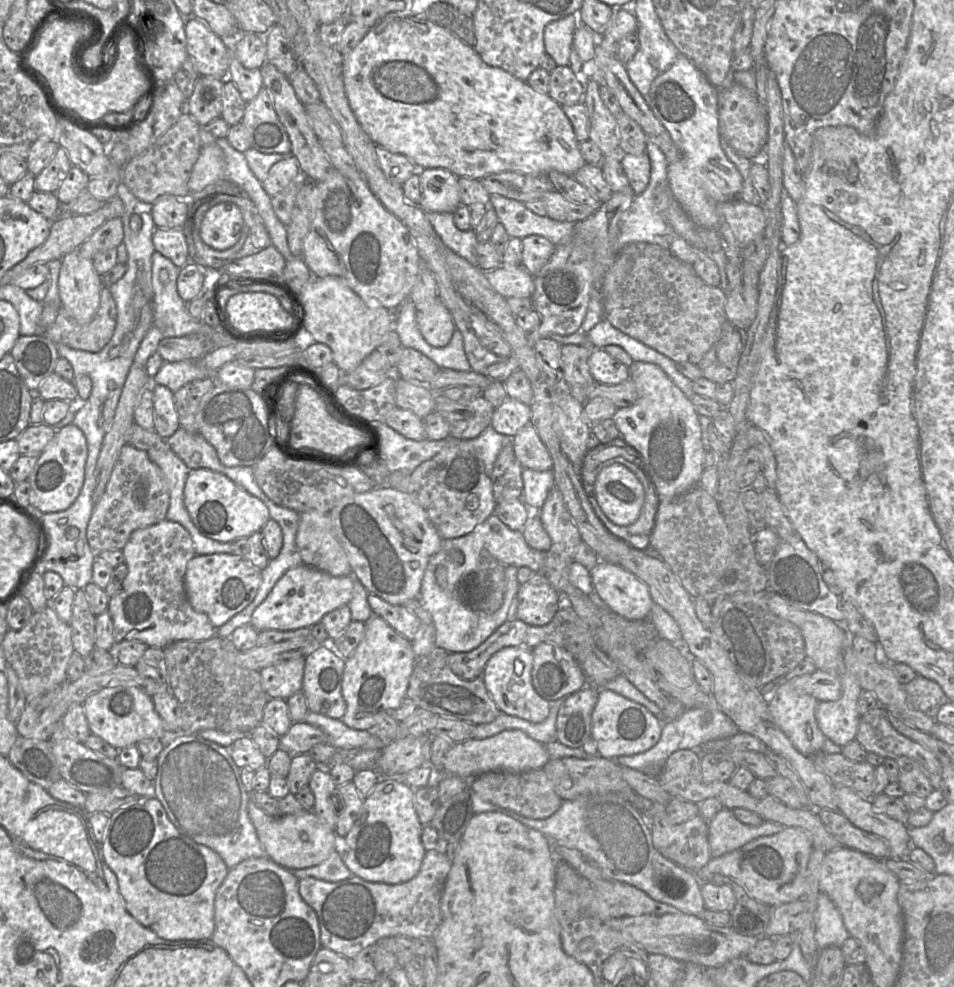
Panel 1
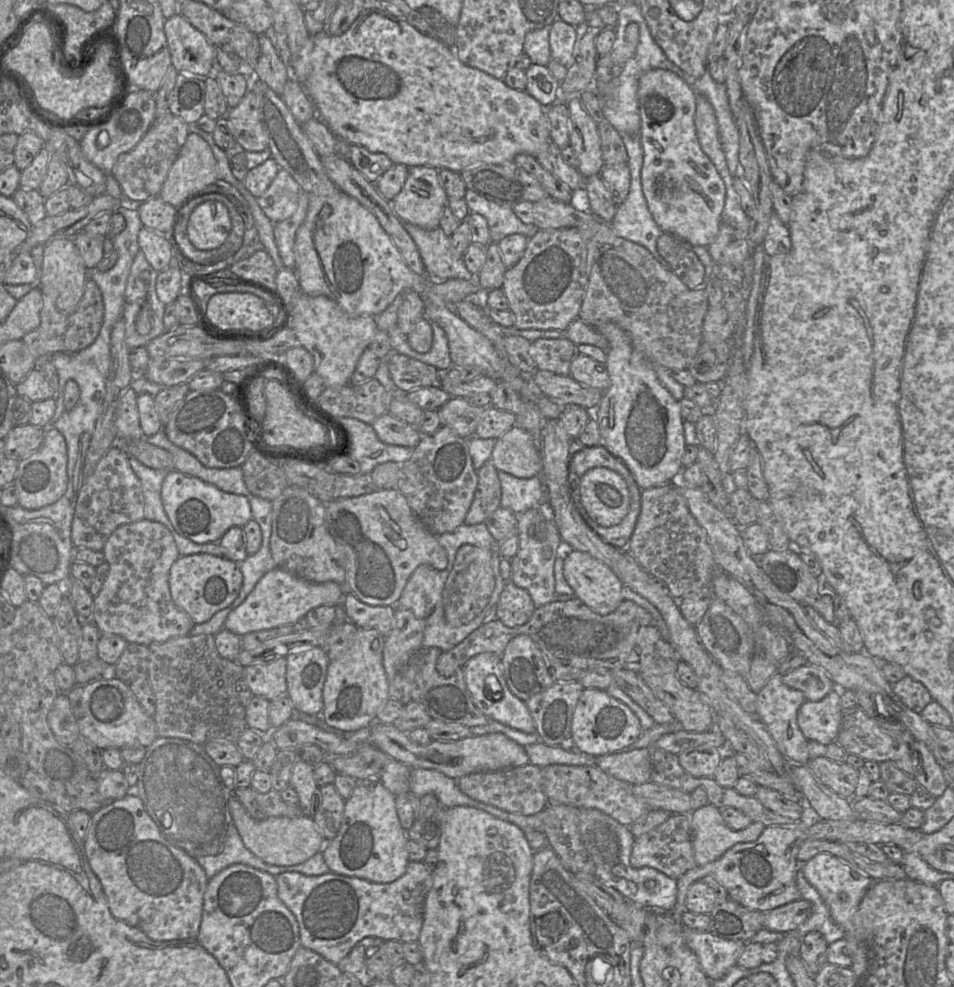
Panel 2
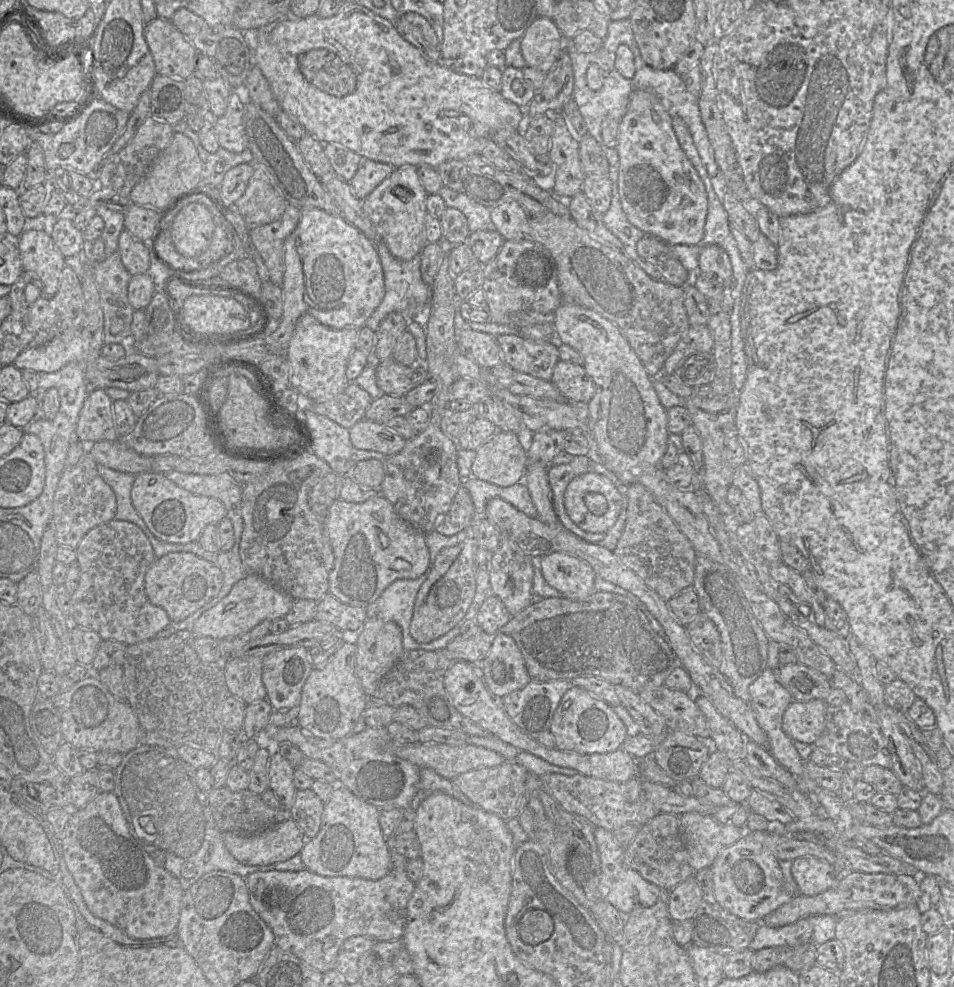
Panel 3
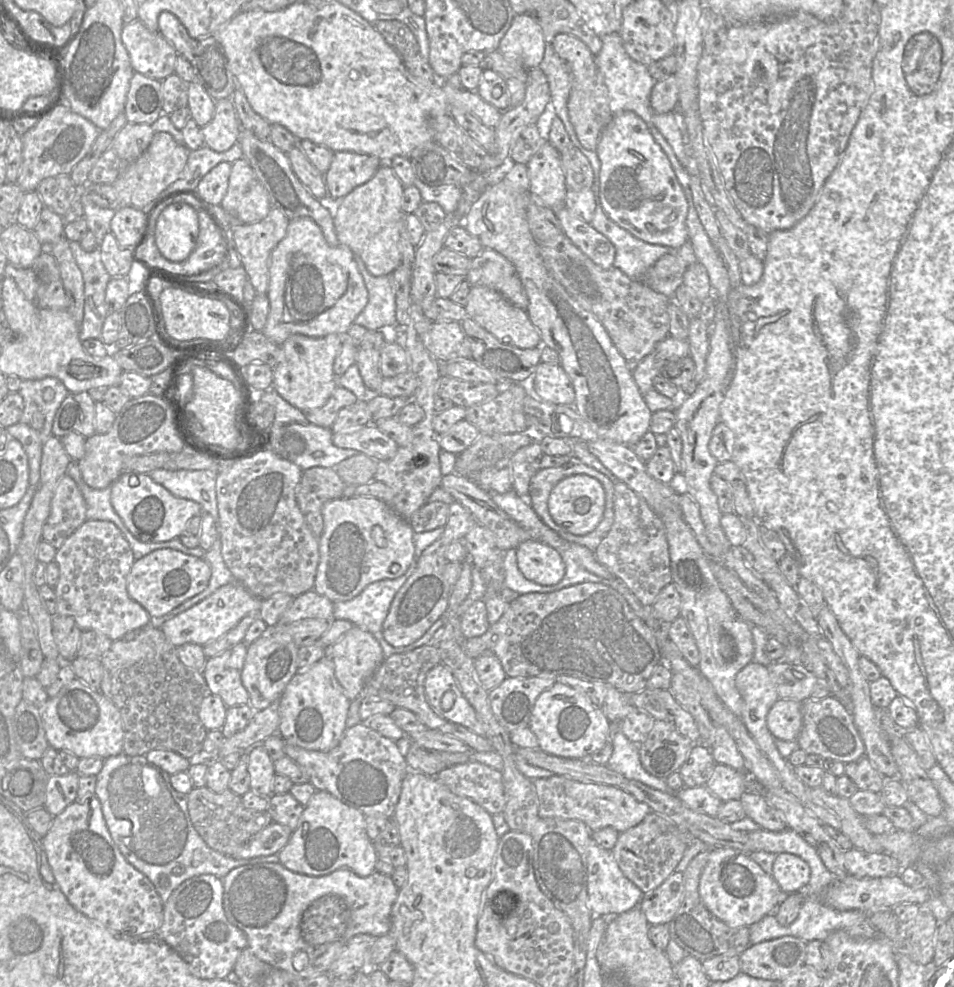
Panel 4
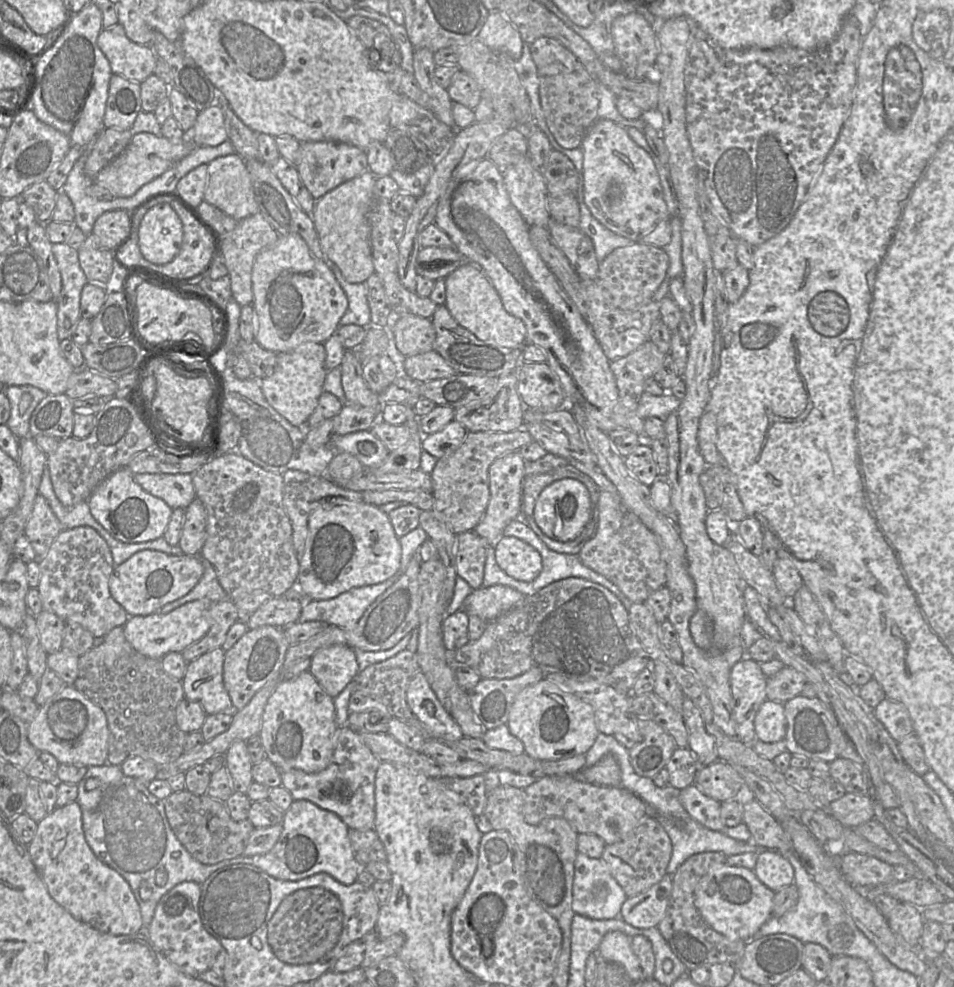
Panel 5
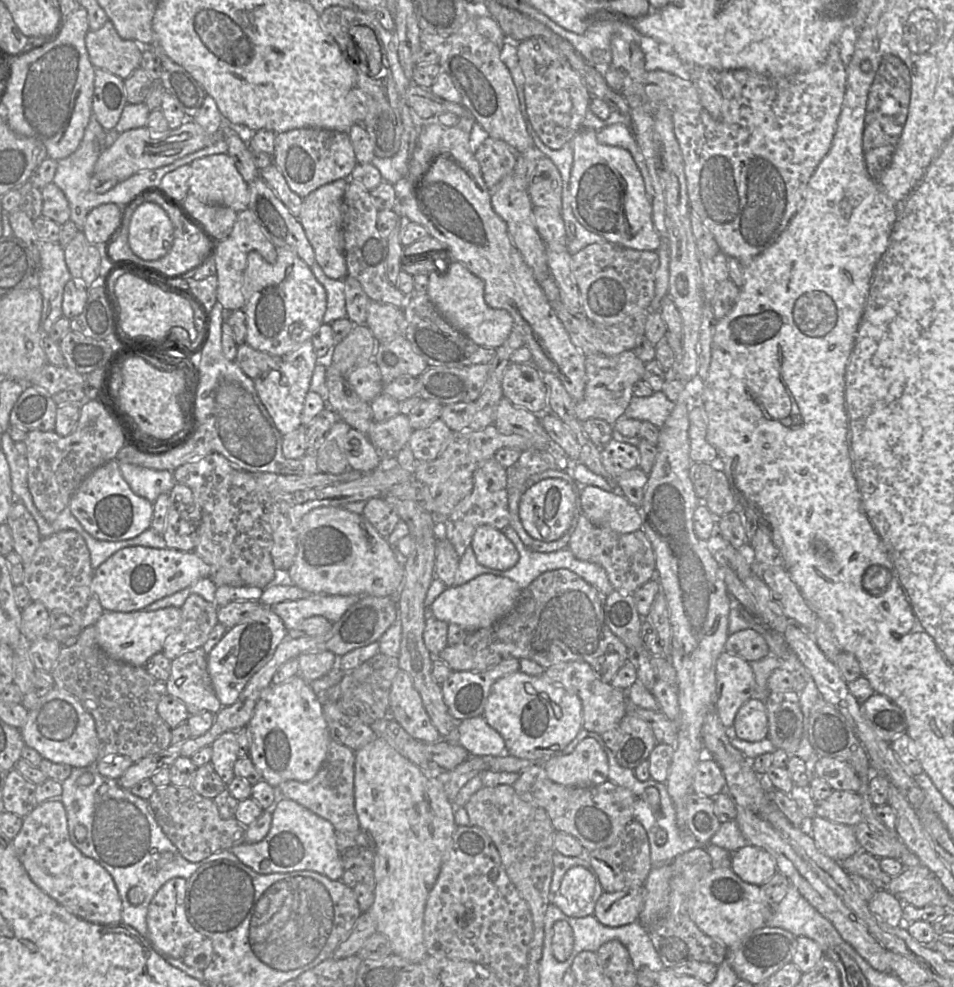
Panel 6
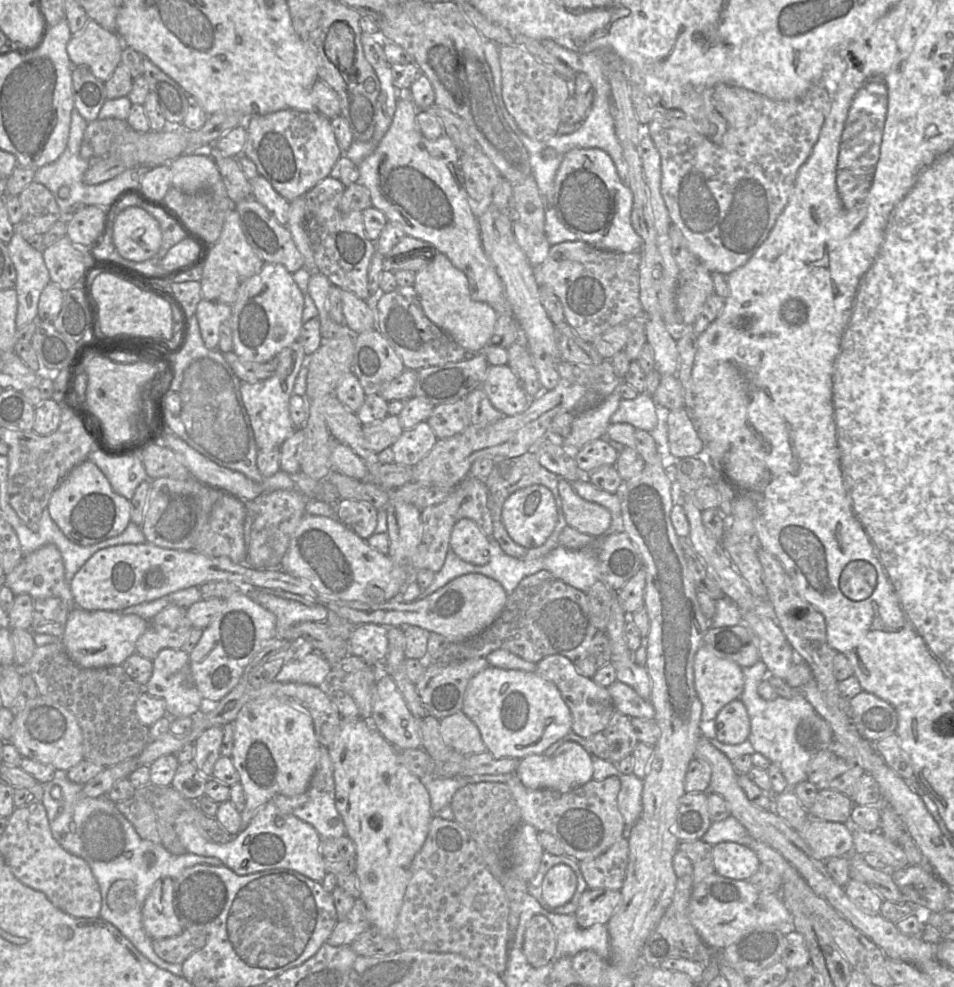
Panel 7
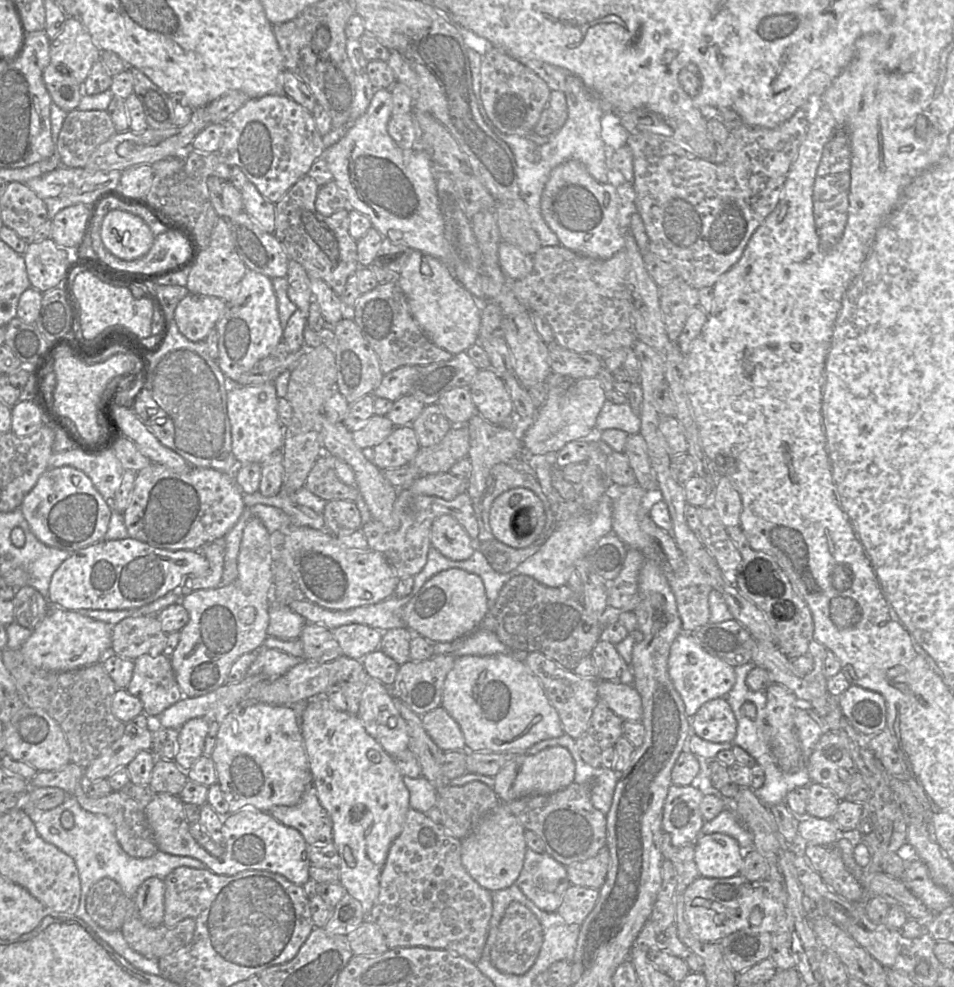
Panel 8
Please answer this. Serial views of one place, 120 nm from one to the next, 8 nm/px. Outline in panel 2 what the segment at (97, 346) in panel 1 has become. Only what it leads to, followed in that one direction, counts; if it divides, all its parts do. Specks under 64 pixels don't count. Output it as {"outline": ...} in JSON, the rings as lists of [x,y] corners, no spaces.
{"outline":[[[92,279],[86,281],[82,299],[72,313],[58,309],[49,287],[38,288],[43,295],[40,324],[21,338],[30,352],[37,357],[50,357],[57,352],[79,352],[93,344],[103,326],[105,313],[102,293],[98,285]]]}

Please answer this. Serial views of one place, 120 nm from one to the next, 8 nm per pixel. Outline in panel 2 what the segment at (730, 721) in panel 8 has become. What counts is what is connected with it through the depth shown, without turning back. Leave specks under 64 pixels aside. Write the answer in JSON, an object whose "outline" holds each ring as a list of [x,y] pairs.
{"outline":[[[834,688],[819,701],[806,700],[798,710],[797,723],[807,740],[824,745],[833,743],[842,721],[841,690]]]}

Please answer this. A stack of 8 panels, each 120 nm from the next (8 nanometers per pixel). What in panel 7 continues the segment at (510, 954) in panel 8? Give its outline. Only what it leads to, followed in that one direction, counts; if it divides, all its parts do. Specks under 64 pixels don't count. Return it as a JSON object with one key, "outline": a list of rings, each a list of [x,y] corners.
{"outline":[[[534,915],[526,923],[522,951],[534,968],[548,964],[554,956],[556,937],[551,922],[542,915]]]}

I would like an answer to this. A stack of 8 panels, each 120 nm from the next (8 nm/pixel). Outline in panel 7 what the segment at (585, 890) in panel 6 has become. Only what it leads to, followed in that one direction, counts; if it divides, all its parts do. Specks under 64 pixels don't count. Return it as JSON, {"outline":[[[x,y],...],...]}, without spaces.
{"outline":[[[545,852],[542,856],[540,867],[535,876],[528,881],[528,892],[549,912],[556,914],[574,915],[581,893],[575,893],[577,876],[575,871],[580,871],[578,863],[568,857],[555,856]]]}

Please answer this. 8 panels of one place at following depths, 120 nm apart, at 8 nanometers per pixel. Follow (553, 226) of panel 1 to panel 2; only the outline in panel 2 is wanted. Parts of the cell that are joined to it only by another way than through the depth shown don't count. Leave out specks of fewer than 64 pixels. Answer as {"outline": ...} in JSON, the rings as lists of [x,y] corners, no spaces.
{"outline":[[[467,189],[464,200],[471,212],[486,218],[493,243],[511,234],[531,237],[540,230],[534,224],[523,223],[512,208],[487,200],[472,190]]]}

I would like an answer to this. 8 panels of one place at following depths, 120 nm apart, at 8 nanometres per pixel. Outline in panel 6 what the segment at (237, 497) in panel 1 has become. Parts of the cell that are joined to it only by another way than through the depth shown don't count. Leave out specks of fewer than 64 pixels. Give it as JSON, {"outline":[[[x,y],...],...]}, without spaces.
{"outline":[[[116,460],[95,469],[78,487],[68,509],[93,538],[102,541],[122,541],[137,537],[148,530],[153,519],[153,503],[136,495],[124,480]]]}

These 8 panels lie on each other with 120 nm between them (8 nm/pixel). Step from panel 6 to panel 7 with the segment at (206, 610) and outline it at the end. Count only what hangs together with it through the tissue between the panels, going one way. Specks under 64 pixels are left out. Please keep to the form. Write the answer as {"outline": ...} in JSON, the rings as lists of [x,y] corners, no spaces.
{"outline":[[[169,605],[149,620],[146,631],[136,642],[135,653],[153,660],[163,649],[180,649],[192,629],[187,608]]]}

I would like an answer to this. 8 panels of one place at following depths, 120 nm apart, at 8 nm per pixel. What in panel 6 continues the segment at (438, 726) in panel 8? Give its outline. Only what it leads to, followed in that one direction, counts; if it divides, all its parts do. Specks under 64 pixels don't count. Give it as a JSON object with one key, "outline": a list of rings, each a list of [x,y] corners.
{"outline":[[[482,716],[458,722],[456,742],[472,756],[507,755],[503,737]]]}

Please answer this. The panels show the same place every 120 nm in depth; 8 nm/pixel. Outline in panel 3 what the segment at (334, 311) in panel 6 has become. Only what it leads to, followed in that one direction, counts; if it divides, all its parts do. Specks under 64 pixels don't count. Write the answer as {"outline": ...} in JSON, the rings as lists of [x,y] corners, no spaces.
{"outline":[[[382,241],[374,242],[374,246],[381,260],[385,295],[365,325],[373,331],[376,331],[381,322],[392,312],[401,312],[408,316],[410,320],[414,319],[417,313],[428,305],[431,296],[431,287],[422,277],[421,259],[419,255],[416,255],[411,260],[403,261],[393,257]]]}

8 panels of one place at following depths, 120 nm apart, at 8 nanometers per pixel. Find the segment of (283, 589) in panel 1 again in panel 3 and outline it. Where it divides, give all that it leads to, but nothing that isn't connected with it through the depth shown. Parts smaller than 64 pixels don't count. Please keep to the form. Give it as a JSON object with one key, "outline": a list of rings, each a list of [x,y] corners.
{"outline":[[[249,573],[236,582],[225,597],[196,619],[189,631],[196,637],[208,636],[217,640],[235,638],[262,621],[283,618],[291,610],[294,601],[260,576]]]}

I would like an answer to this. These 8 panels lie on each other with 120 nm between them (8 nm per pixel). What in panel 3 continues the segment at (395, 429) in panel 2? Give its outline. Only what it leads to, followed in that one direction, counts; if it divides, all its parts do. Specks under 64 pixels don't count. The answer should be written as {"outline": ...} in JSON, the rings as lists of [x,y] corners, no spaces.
{"outline":[[[366,419],[349,428],[349,436],[355,448],[376,451],[386,456],[399,453],[406,444],[405,439],[393,432],[385,424]]]}

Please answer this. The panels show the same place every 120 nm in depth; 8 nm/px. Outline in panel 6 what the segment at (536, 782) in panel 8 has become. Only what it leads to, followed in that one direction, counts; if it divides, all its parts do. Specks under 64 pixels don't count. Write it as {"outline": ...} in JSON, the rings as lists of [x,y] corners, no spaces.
{"outline":[[[590,737],[580,741],[569,754],[546,758],[542,767],[550,780],[565,786],[589,788],[608,781],[609,764],[607,754],[600,743]]]}

